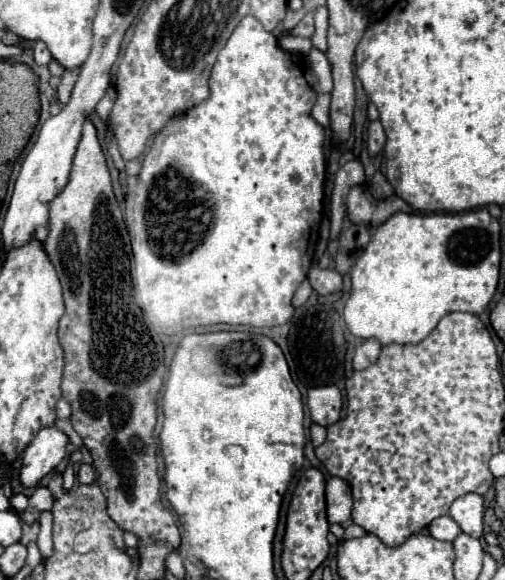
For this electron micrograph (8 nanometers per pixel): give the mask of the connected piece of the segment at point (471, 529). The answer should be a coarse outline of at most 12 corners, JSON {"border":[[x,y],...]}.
{"border":[[481,494],[451,504],[449,514],[465,534],[481,538]]}

